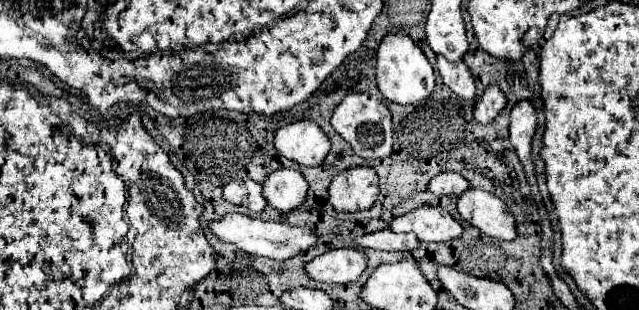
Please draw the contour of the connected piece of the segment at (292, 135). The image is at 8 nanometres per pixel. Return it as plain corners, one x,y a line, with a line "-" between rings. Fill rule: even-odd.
310,119
284,125
276,131
274,145
282,157
306,167
316,167
330,151
328,135

